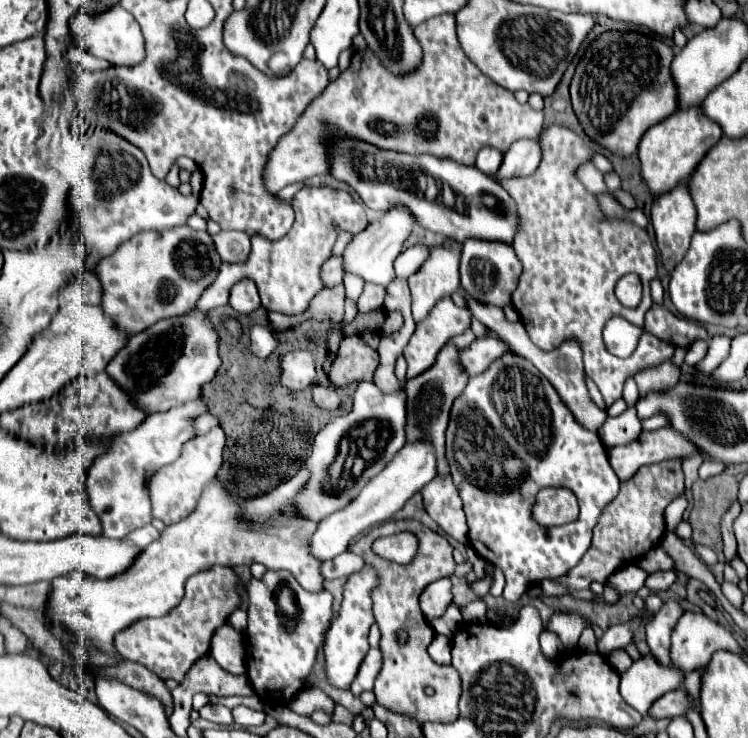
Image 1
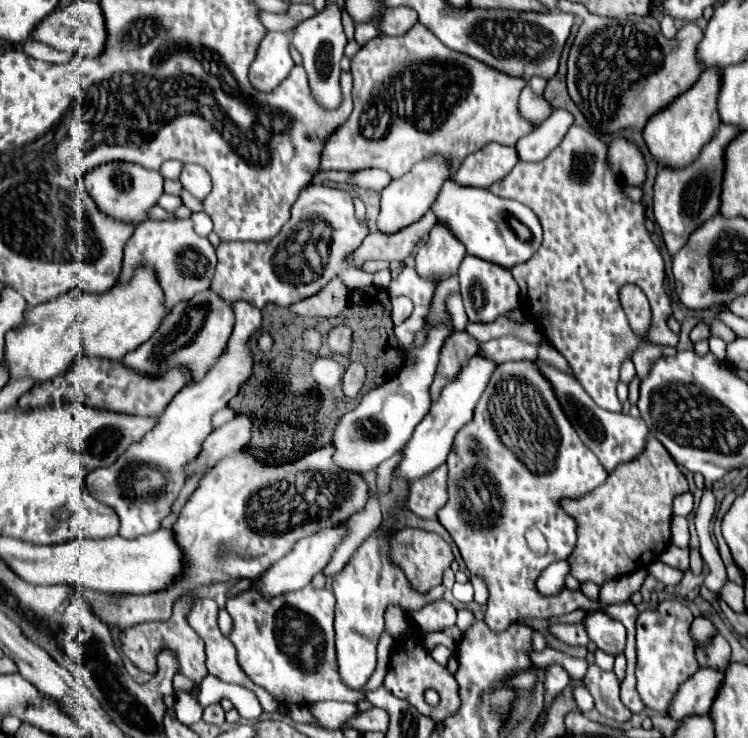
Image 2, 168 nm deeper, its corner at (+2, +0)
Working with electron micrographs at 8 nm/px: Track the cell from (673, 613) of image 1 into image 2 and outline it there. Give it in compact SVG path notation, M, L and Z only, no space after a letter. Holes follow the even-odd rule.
M664 600L656 610L644 610L636 622L636 648L638 648L638 666L636 666L636 688L642 702L656 710L666 712L668 704L682 682L686 682L696 670L698 662L694 658L694 644L688 634L694 616L684 602Z

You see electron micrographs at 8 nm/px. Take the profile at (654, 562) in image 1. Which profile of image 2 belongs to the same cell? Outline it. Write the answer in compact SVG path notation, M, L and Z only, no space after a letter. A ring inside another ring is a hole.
M670 544L662 554L660 554L660 560L676 570L682 570L686 572L688 570L688 550L682 550L674 544Z

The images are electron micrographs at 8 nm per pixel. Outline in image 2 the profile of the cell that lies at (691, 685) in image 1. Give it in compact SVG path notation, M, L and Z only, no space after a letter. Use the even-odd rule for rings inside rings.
M720 634L710 642L710 646L696 650L698 666L714 668L714 670L724 670L730 664L730 654L732 654L732 648Z

